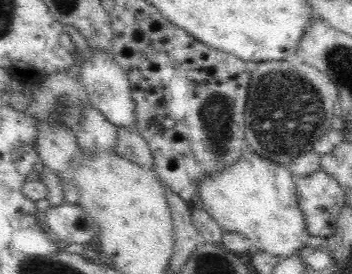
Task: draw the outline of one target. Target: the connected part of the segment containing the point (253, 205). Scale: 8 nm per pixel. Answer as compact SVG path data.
M246 147L234 165L218 173L204 175L198 185L202 209L210 214L223 232L235 232L253 241L253 250L276 258L290 258L299 250L309 251L300 240L307 225L303 211L298 207L294 175L281 163L260 157Z

